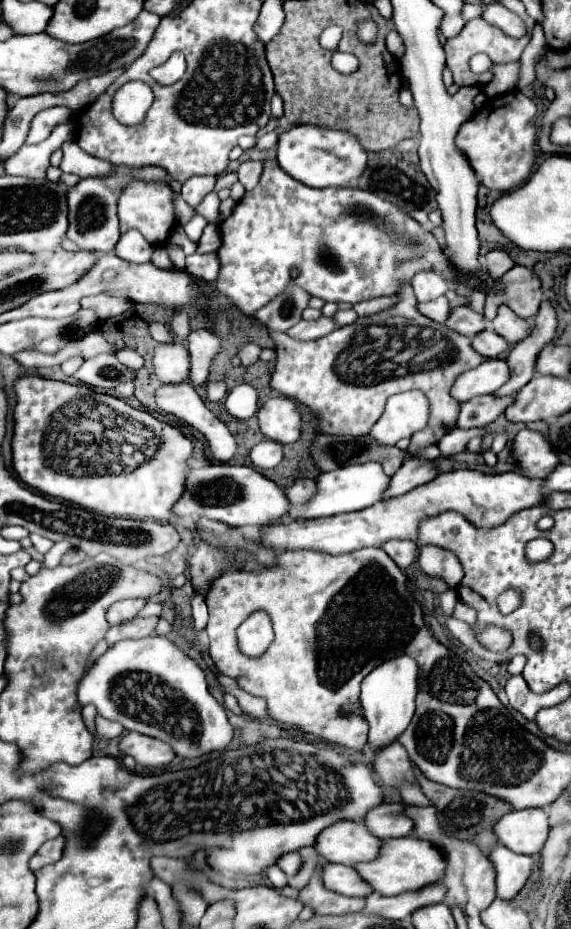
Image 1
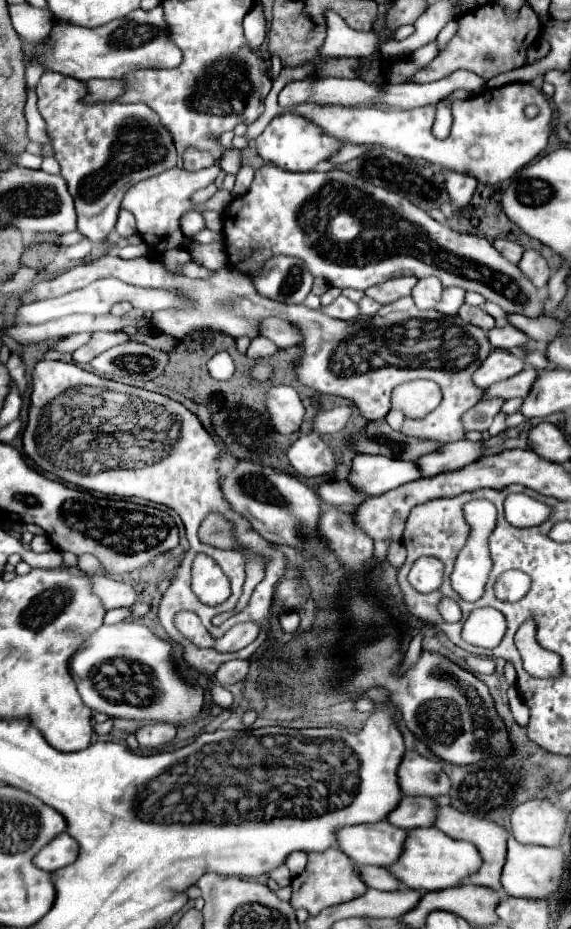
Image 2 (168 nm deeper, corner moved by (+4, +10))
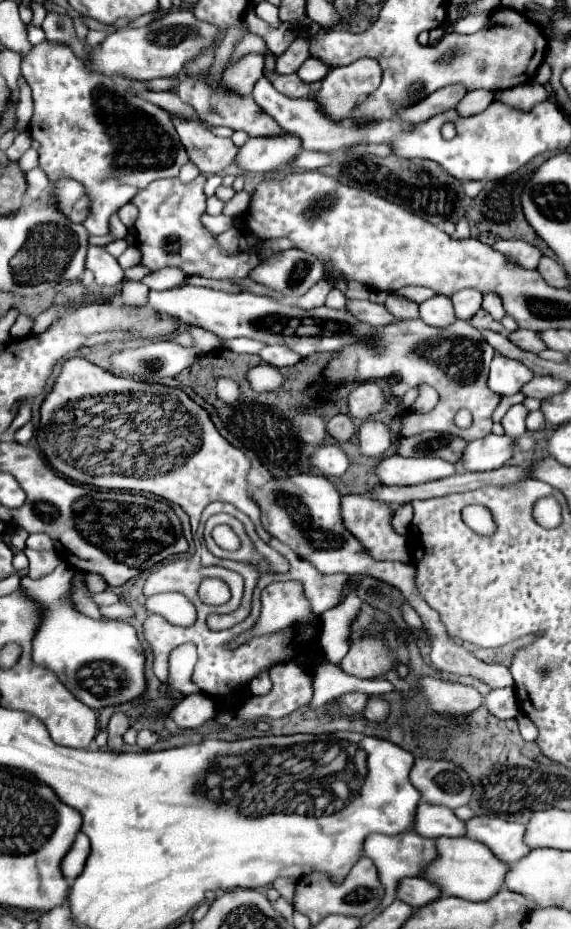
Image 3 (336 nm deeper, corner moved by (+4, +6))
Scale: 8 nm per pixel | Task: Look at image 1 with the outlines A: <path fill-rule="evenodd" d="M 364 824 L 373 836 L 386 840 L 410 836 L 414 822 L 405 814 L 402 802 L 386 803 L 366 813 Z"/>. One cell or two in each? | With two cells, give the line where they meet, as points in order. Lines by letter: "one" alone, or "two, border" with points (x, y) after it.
A: one

